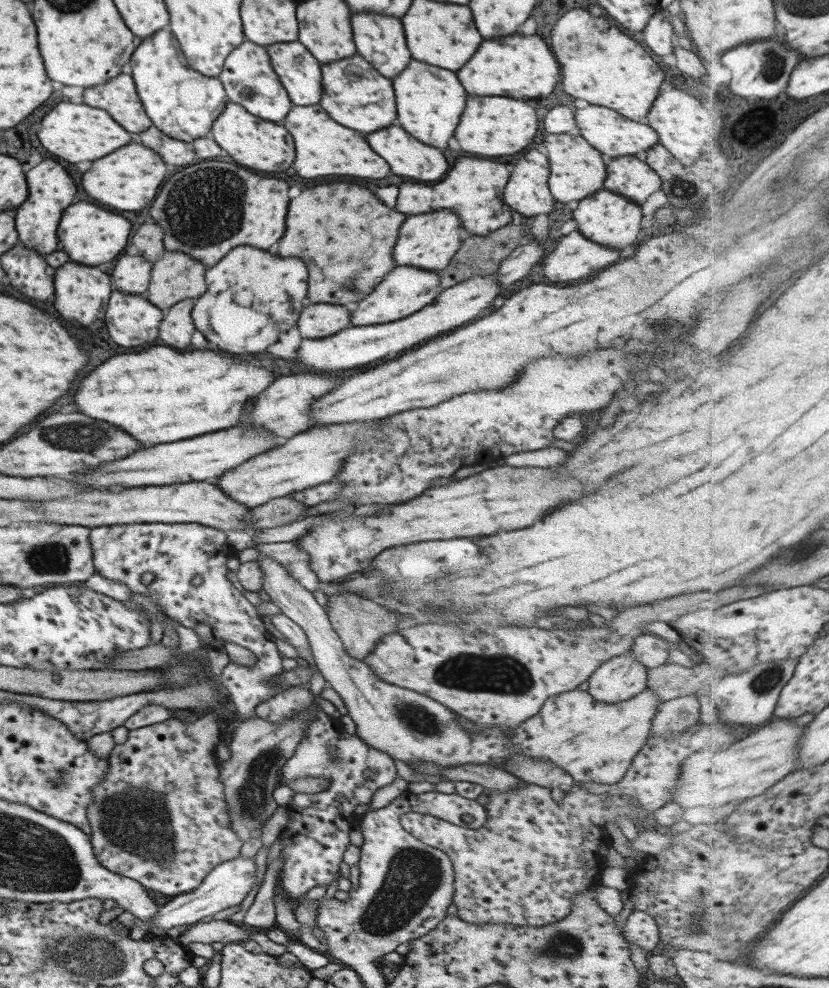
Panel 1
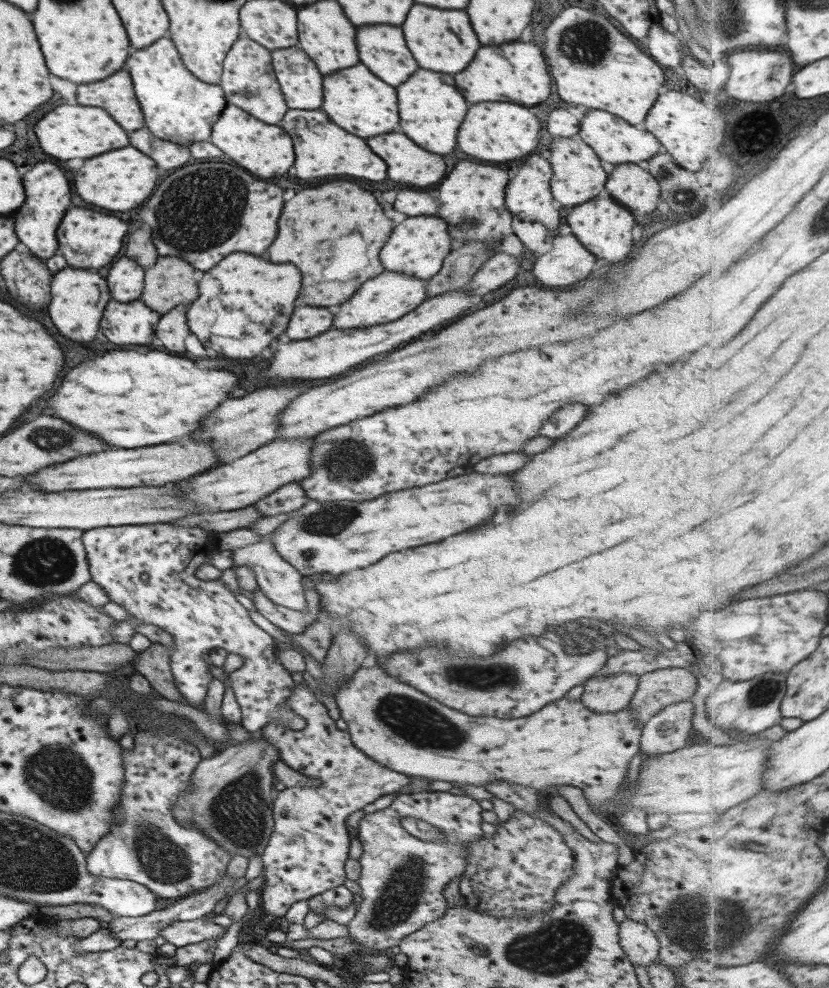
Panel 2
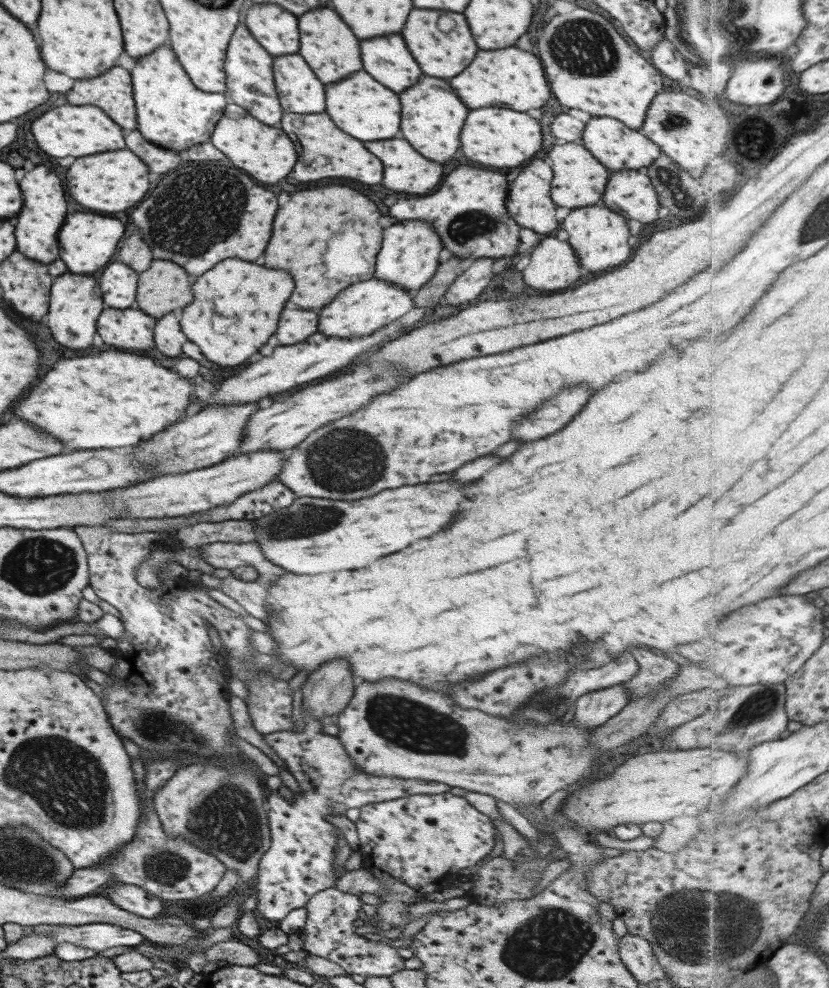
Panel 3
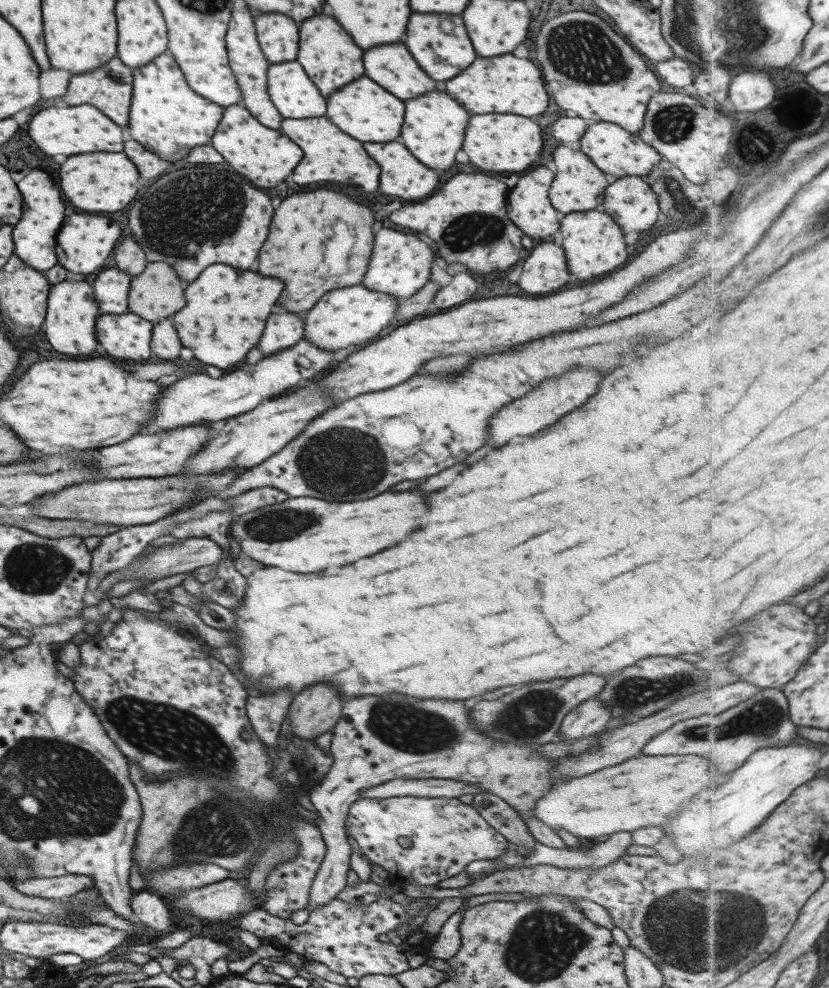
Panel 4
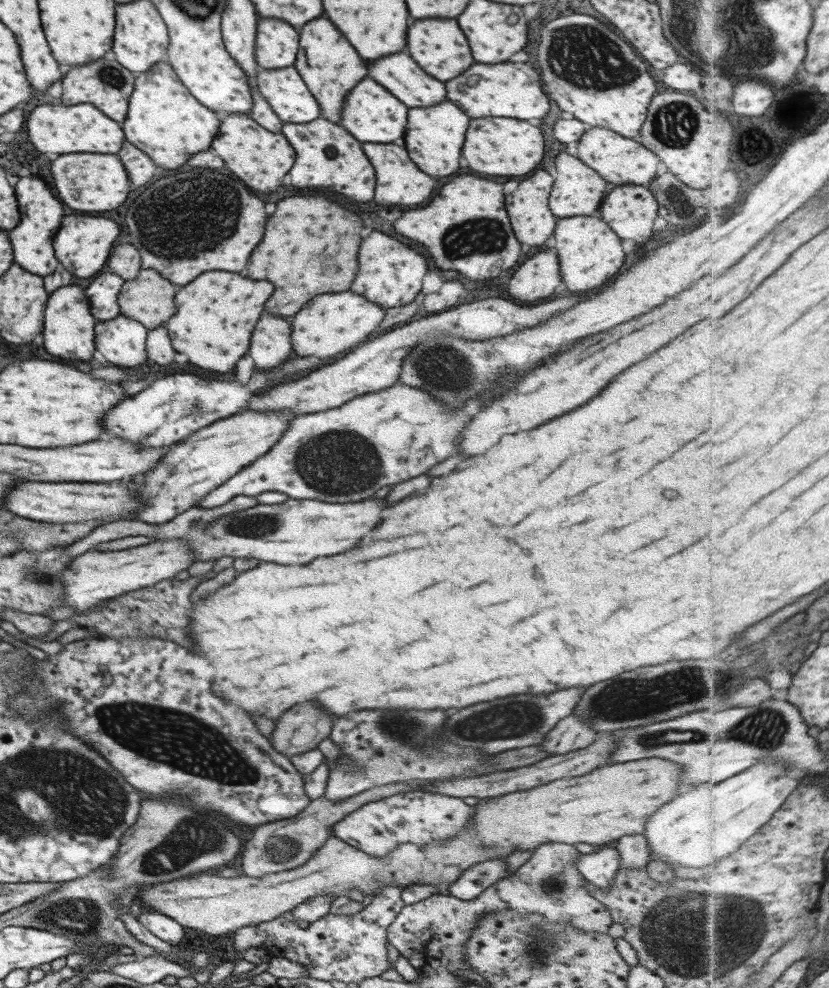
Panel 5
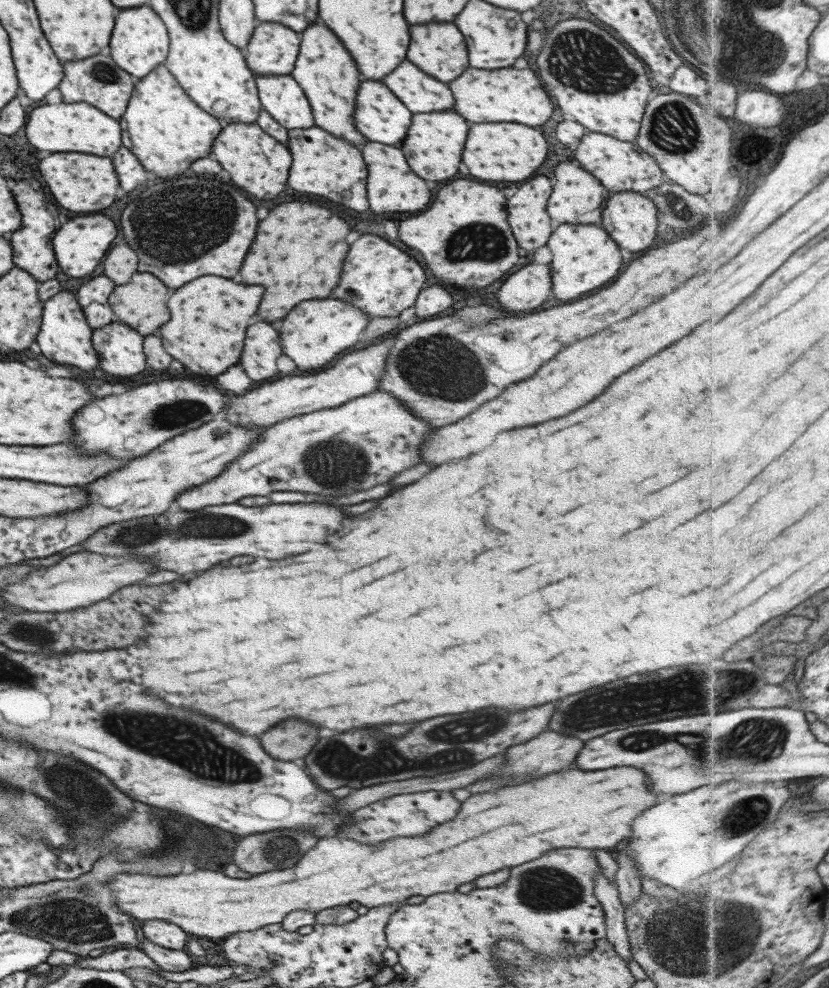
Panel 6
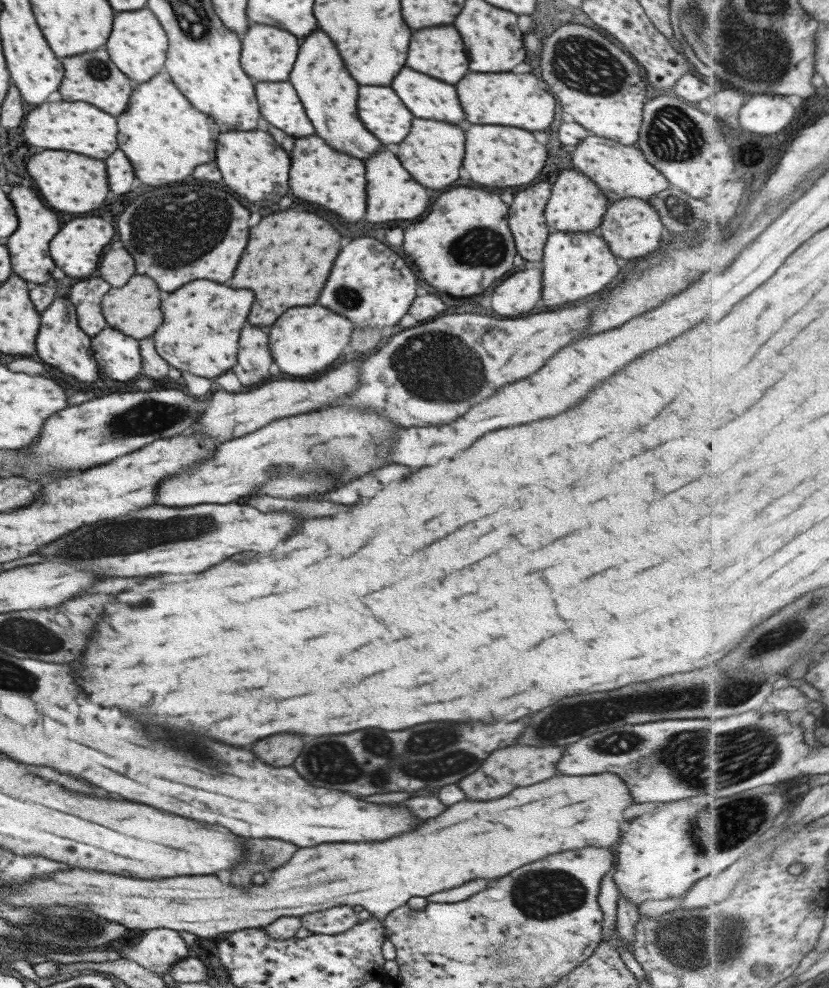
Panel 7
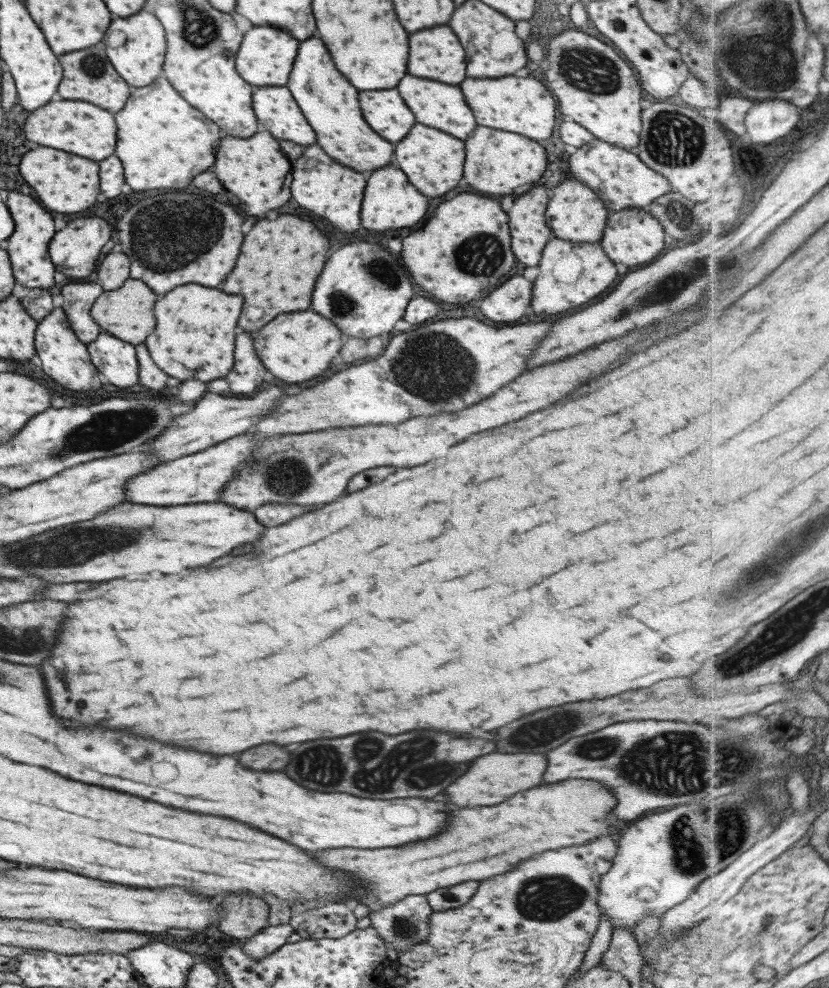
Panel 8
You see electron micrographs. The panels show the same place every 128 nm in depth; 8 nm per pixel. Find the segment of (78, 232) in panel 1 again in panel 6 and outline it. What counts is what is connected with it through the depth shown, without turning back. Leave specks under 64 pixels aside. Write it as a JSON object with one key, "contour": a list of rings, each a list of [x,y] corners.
{"contour":[[[79,216],[79,218],[71,218],[65,224],[59,226],[59,230],[53,236],[53,254],[55,260],[59,264],[59,268],[71,278],[81,278],[81,276],[89,276],[96,268],[98,268],[101,258],[111,246],[111,240],[115,238],[117,228],[115,224],[105,218],[105,216]]]}

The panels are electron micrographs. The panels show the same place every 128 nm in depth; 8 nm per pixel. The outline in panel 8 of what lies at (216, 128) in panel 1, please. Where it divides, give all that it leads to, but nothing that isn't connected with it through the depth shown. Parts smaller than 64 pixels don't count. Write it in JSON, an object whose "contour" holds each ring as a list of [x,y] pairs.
{"contour":[[[269,131],[253,133],[249,138],[221,138],[213,172],[221,186],[231,192],[243,206],[243,212],[249,216],[263,218],[265,212],[281,208],[289,200],[289,180],[291,164],[281,154],[279,143]]]}

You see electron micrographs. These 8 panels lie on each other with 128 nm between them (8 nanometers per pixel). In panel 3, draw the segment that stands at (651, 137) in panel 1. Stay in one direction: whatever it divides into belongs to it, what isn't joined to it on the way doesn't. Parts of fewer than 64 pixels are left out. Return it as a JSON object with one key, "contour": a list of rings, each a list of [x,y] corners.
{"contour":[[[596,117],[590,118],[583,130],[583,146],[611,172],[629,169],[636,170],[641,166],[649,166],[662,152],[659,147],[643,136],[639,130],[628,129],[621,121],[615,118]]]}

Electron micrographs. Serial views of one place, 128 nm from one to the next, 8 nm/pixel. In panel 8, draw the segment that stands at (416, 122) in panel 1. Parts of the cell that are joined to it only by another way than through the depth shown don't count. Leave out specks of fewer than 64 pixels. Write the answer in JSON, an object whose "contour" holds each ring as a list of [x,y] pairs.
{"contour":[[[415,124],[407,136],[395,144],[393,150],[395,162],[399,170],[407,176],[407,180],[423,196],[441,196],[449,192],[459,180],[461,180],[461,164],[463,164],[463,142],[457,138],[451,138],[445,132],[427,128],[423,124]]]}

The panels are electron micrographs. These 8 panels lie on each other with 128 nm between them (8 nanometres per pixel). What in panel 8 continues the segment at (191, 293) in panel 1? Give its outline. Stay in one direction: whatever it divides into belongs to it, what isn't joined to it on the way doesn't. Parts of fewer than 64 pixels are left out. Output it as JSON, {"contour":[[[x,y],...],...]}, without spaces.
{"contour":[[[128,278],[115,290],[103,291],[89,309],[91,318],[100,326],[101,332],[109,333],[123,342],[138,345],[144,342],[155,326],[153,318],[155,294],[143,286],[143,282]]]}

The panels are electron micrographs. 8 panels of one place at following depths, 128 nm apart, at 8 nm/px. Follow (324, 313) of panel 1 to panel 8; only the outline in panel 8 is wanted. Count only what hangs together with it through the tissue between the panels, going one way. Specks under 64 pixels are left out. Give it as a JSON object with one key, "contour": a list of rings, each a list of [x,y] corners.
{"contour":[[[243,332],[235,336],[235,352],[233,352],[233,368],[227,374],[229,390],[233,394],[249,394],[261,386],[265,376],[265,368],[253,350],[251,334]]]}

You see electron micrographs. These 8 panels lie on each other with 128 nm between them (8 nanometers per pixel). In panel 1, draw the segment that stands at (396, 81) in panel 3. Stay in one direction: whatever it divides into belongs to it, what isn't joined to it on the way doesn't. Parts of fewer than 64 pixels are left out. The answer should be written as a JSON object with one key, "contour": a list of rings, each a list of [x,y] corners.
{"contour":[[[351,14],[350,22],[353,28],[353,42],[357,48],[357,54],[363,56],[381,76],[385,78],[393,78],[397,76],[409,62],[409,52],[405,48],[405,40],[403,40],[403,28],[401,22],[397,18],[391,16],[377,16],[377,14]]]}

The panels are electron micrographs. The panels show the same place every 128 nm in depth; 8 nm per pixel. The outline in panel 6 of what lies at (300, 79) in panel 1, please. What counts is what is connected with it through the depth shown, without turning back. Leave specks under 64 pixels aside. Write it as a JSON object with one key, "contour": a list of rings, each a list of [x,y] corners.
{"contour":[[[290,74],[257,75],[254,83],[261,109],[285,130],[306,129],[314,125],[307,97]]]}

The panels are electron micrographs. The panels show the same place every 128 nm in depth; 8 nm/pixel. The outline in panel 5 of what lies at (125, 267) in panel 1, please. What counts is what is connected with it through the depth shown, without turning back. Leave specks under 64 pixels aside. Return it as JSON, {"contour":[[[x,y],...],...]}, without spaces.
{"contour":[[[99,273],[90,284],[84,288],[88,298],[89,310],[95,321],[108,321],[120,314],[117,304],[117,293],[124,280],[116,274]]]}

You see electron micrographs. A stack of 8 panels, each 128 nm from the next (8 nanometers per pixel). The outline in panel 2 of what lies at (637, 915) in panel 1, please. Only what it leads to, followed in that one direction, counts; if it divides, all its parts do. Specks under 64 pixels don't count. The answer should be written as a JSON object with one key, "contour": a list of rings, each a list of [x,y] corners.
{"contour":[[[624,918],[618,924],[618,942],[632,966],[649,968],[658,960],[658,942],[642,922]]]}

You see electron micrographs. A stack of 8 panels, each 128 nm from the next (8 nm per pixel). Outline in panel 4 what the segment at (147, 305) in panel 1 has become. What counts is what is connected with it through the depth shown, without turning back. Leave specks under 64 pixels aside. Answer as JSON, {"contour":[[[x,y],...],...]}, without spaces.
{"contour":[[[128,310],[123,314],[98,314],[94,322],[94,333],[96,341],[111,358],[149,358],[152,324]]]}

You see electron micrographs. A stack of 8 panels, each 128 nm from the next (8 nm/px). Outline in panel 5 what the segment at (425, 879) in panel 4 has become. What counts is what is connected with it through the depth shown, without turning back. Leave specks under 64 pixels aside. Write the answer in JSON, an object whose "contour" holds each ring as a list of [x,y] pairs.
{"contour":[[[423,790],[392,794],[362,804],[332,824],[335,836],[349,846],[365,854],[381,858],[389,854],[398,844],[432,844],[447,840],[464,830],[473,816],[473,806],[467,806],[459,798],[445,794],[429,794]]]}

